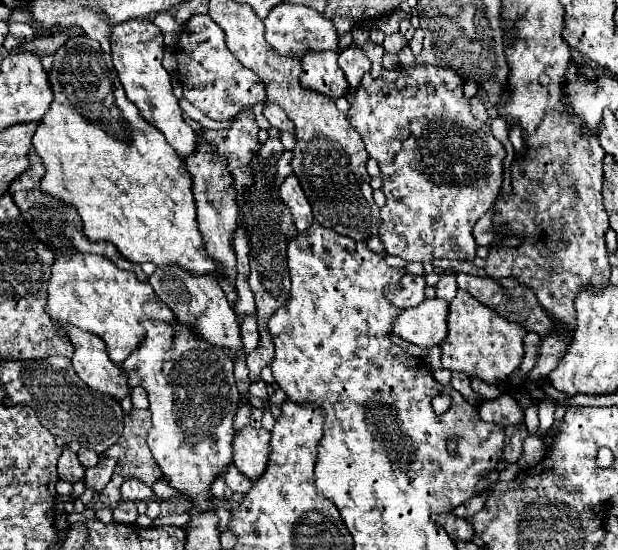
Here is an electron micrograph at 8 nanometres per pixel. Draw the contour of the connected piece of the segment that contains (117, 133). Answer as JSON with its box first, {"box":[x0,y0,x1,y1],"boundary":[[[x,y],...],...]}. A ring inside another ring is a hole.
{"box":[33,36,221,280],"boundary":[[[89,36],[71,38],[55,52],[55,68],[49,72],[49,80],[55,100],[33,136],[33,146],[45,164],[41,190],[73,204],[81,216],[83,234],[89,240],[111,242],[129,262],[179,266],[191,276],[209,274],[221,280],[221,274],[217,272],[219,266],[209,258],[197,226],[193,176],[165,138],[161,138],[161,132],[153,130],[153,126],[149,126],[149,122],[145,122],[141,114],[137,114],[137,108],[125,98],[125,90],[113,70],[111,54],[105,54],[99,42]]]}

